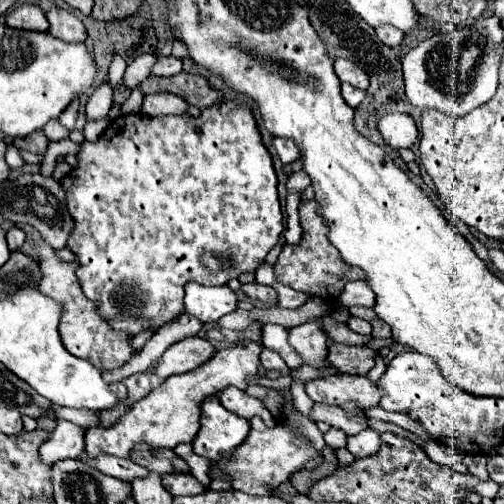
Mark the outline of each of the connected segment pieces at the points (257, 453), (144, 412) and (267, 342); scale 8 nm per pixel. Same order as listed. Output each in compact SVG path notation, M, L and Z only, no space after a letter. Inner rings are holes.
M258 416L252 418L250 424L252 424L250 436L246 438L246 444L242 444L242 448L238 448L238 456L230 456L230 460L218 462L218 466L222 470L230 472L230 484L234 486L234 490L248 492L252 496L264 496L264 494L268 494L266 486L278 488L296 470L300 470L306 462L314 460L320 454L312 442L296 444L294 440L298 440L300 436L286 424L278 422L274 428L268 428ZM232 466L250 466L250 470L248 468L232 468ZM252 466L254 466L254 470L252 470Z
M244 338L218 350L198 368L166 378L162 386L152 390L146 398L138 400L134 408L130 408L130 412L122 420L118 420L118 424L114 424L114 428L90 428L90 432L86 432L88 456L98 456L100 452L106 452L126 458L138 442L146 442L152 448L174 448L182 442L192 442L200 430L202 402L210 396L220 394L228 386L238 386L246 390L250 386L246 378L258 374L260 352L262 346L258 342Z
M272 322L262 324L262 344L264 344L264 348L278 352L286 360L288 368L290 370L296 370L296 368L300 368L304 364L304 360L290 346L288 336L290 336L290 330L284 328L284 326L280 326L280 324L272 324Z

